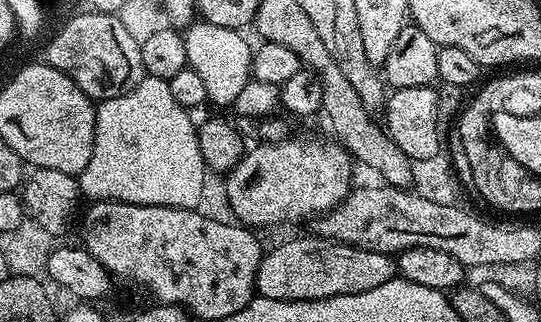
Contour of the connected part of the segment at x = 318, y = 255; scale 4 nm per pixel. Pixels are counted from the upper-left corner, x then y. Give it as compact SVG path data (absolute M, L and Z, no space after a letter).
M292 238L265 253L258 264L256 294L270 300L313 302L330 296L350 296L382 288L398 271L393 255L370 252L357 246L331 242L328 238Z

